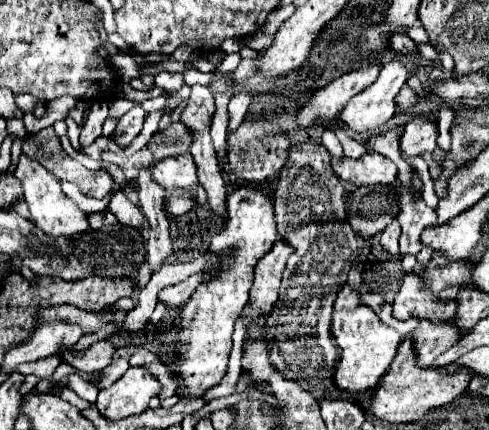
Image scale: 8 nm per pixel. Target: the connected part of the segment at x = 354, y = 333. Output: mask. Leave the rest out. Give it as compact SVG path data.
M357 305L353 311L335 311L331 321L331 333L337 341L337 347L341 349L341 359L335 371L335 383L339 389L345 389L349 393L365 391L377 385L381 375L391 365L399 343L403 341L401 335L395 329L387 327L367 305Z

